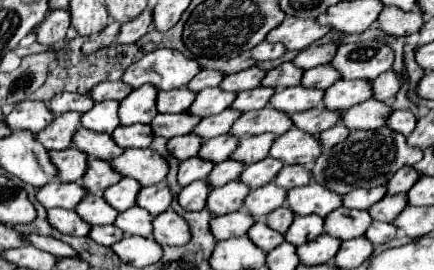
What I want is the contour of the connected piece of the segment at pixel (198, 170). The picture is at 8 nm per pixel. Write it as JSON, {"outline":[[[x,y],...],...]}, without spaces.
{"outline":[[[192,157],[190,161],[182,161],[180,167],[178,167],[178,183],[182,187],[186,187],[192,181],[206,179],[206,173],[210,173],[210,167],[214,167],[214,163],[202,161],[200,157]]]}

